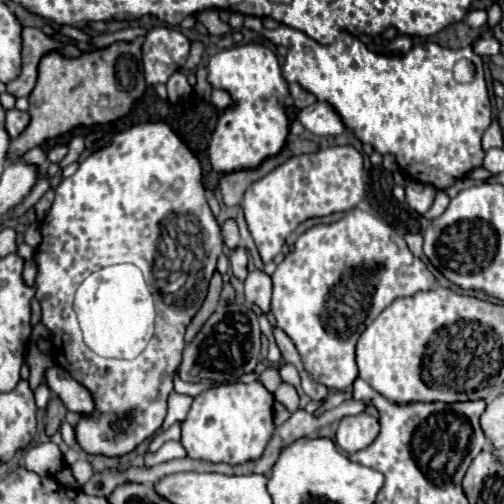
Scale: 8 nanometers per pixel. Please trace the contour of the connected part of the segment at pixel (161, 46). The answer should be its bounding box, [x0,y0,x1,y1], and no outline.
[143,28,191,86]

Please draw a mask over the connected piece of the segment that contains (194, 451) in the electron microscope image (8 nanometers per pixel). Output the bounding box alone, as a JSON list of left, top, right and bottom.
[181,382,275,464]

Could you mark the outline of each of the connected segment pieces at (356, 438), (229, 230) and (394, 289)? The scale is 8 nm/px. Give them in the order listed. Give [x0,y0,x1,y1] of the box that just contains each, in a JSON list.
[[337,414,379,454],[223,220,241,250],[271,208,437,392]]

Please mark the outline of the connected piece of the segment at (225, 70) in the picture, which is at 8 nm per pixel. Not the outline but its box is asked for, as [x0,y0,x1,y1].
[207,44,289,174]

